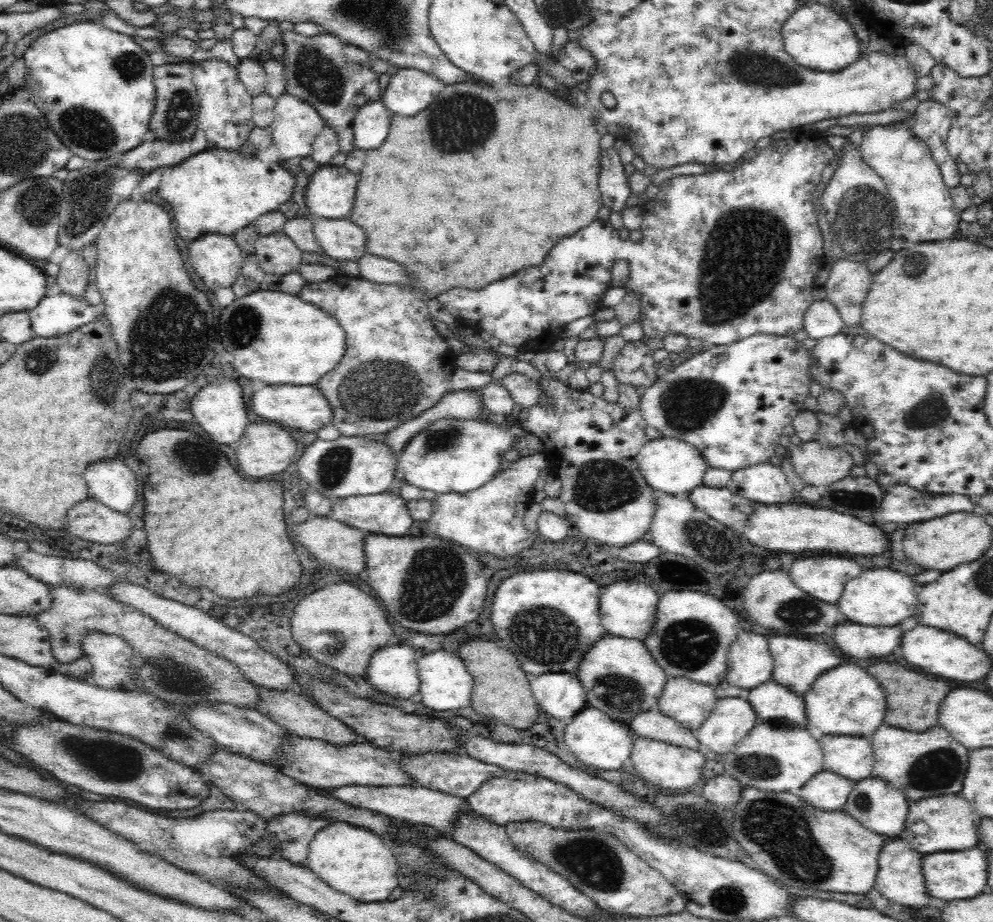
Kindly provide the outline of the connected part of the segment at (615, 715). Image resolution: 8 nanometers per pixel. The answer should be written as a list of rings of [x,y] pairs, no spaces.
[[[604,636],[584,654],[576,672],[586,691],[586,704],[601,710],[614,721],[628,724],[637,714],[658,709],[667,681],[666,673],[640,640]]]

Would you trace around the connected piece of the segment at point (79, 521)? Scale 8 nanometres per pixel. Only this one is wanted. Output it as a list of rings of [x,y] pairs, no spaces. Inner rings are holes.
[[[89,498],[70,508],[66,529],[88,542],[114,544],[130,536],[132,524],[128,514],[118,513],[102,502]]]

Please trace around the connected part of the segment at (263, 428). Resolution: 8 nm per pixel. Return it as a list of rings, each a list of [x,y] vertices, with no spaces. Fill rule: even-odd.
[[[248,423],[244,434],[239,438],[238,464],[254,478],[280,474],[296,460],[294,432],[286,432],[272,424]]]

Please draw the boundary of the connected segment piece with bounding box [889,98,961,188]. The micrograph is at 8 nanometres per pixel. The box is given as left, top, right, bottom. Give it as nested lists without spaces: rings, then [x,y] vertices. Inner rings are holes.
[[[930,98],[920,101],[914,111],[908,113],[910,117],[889,125],[898,123],[910,129],[910,134],[930,150],[931,158],[938,165],[944,183],[949,188],[958,186],[961,174],[957,169],[957,162],[949,156],[947,150],[947,136],[952,122],[950,109]]]

